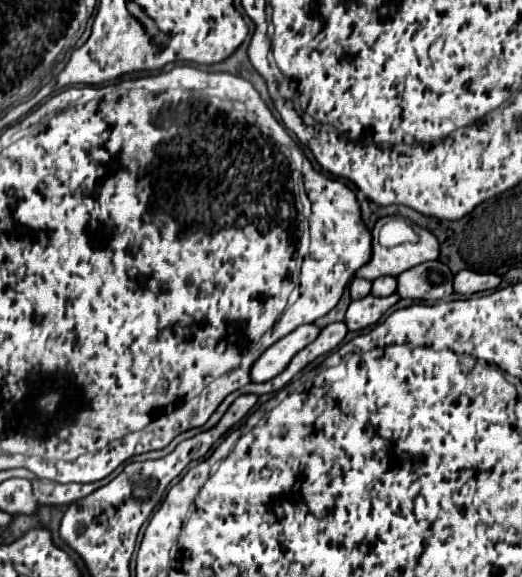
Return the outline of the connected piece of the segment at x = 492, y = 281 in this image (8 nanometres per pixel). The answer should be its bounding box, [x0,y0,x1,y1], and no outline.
[455,271,501,295]

